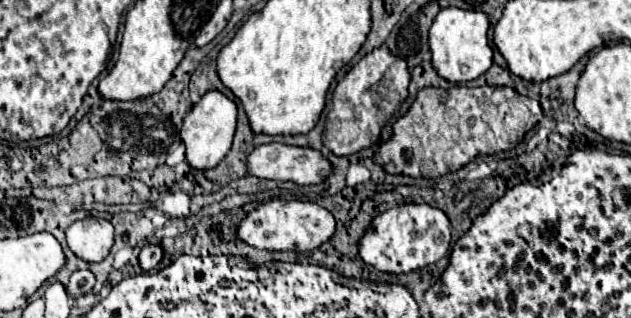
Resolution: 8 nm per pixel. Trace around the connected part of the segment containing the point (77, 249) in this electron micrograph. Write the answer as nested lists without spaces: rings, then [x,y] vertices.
[[[84,217],[66,229],[66,241],[80,259],[102,261],[114,243],[114,227],[106,219]]]

